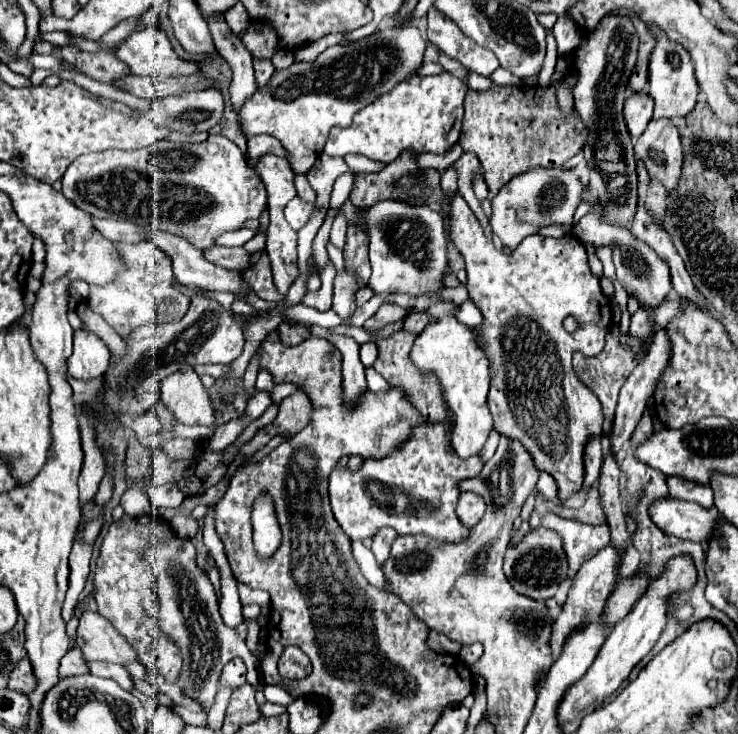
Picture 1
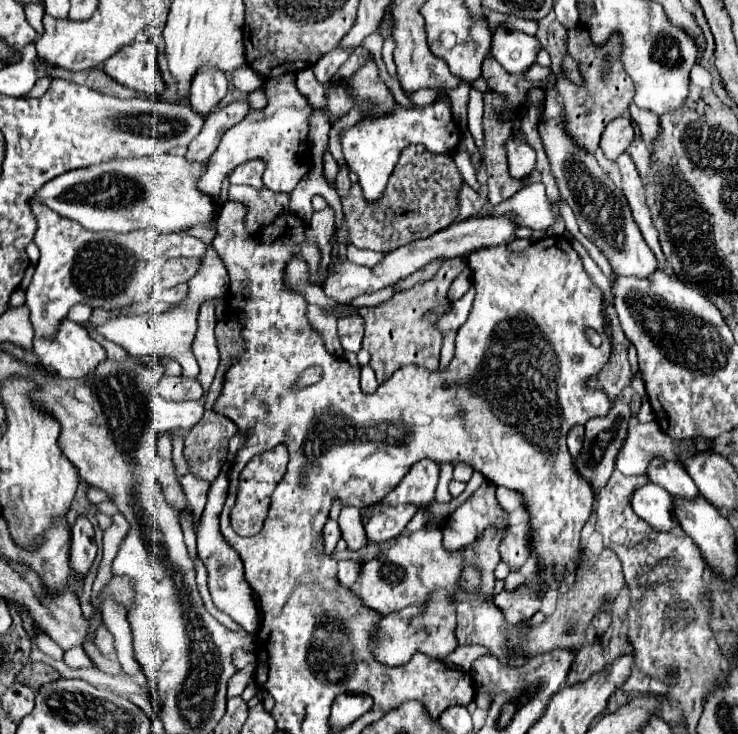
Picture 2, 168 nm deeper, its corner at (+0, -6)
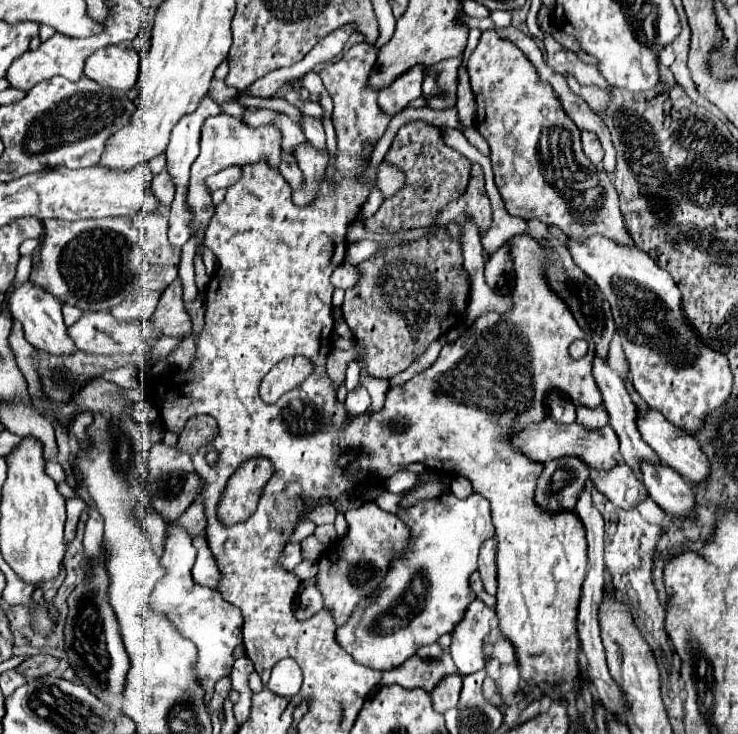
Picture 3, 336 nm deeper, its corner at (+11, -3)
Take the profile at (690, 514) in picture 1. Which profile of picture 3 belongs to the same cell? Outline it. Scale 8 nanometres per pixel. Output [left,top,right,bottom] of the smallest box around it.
[589,465,647,507]

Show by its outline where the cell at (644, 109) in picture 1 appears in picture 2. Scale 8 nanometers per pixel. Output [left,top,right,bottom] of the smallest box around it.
[600,116,634,160]

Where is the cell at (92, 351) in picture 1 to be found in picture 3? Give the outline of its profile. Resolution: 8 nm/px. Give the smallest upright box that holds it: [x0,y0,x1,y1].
[9,279,75,355]

